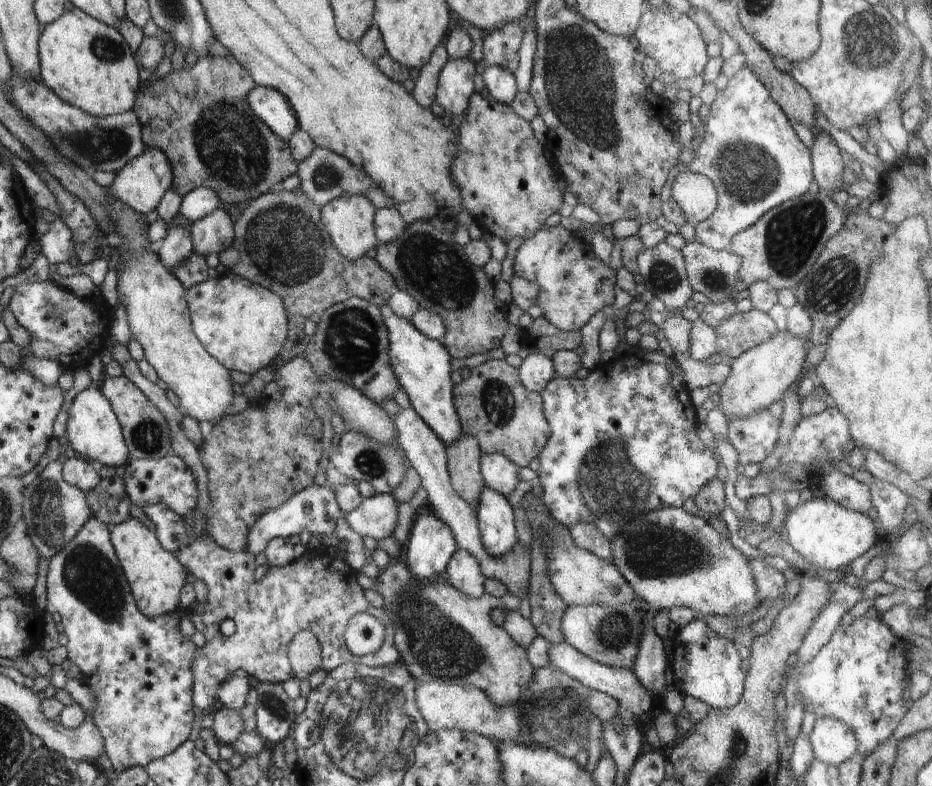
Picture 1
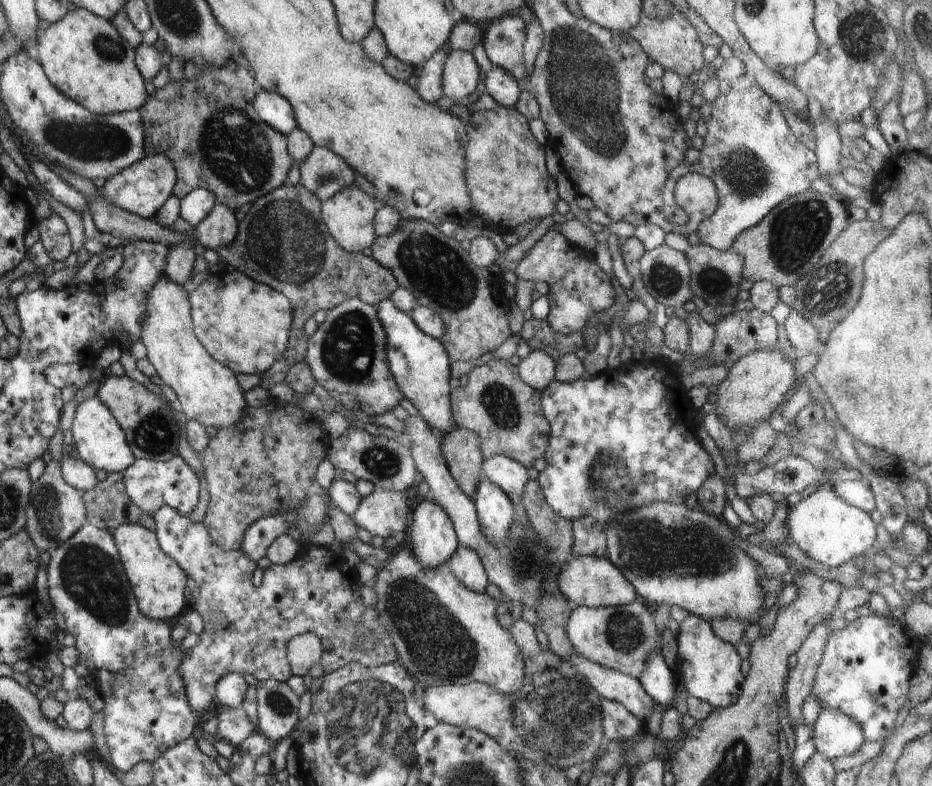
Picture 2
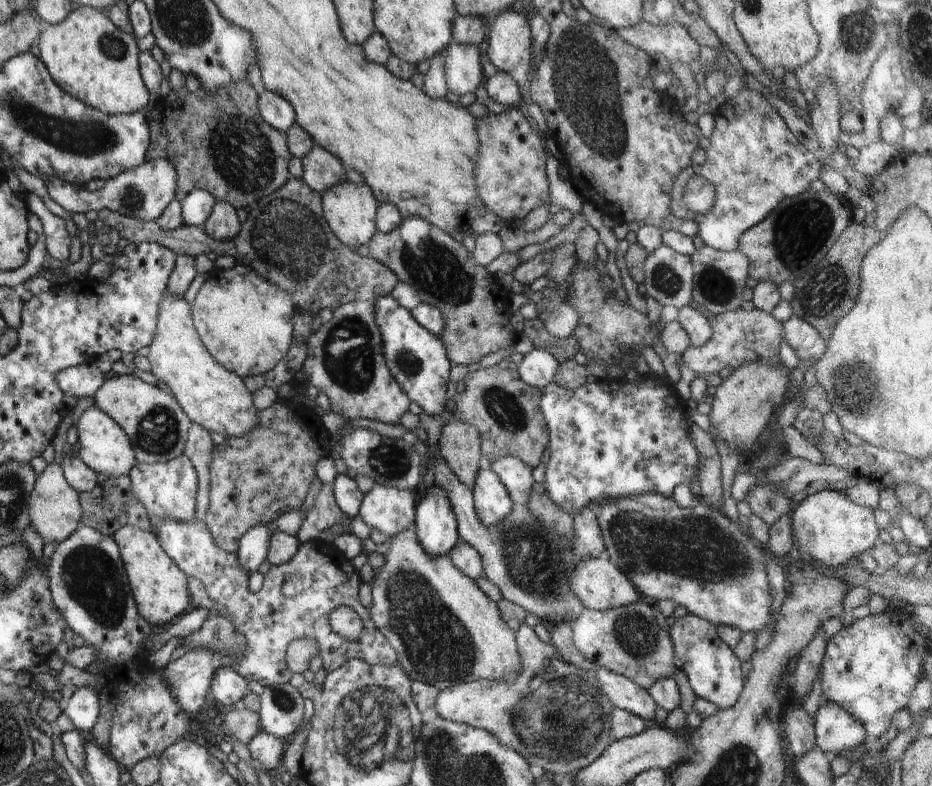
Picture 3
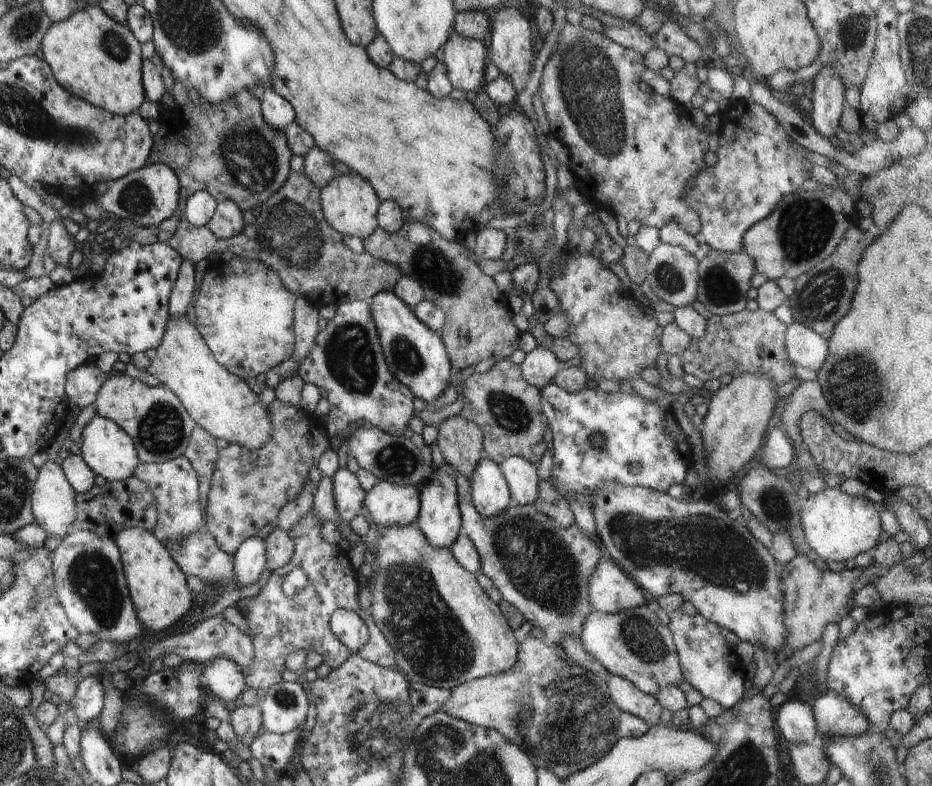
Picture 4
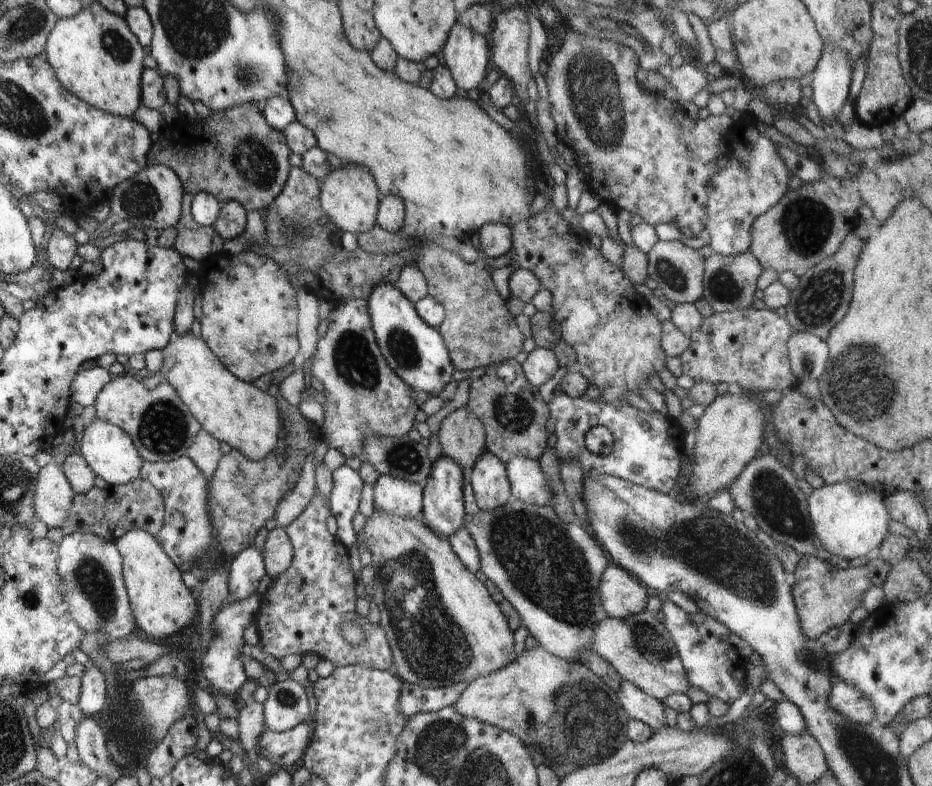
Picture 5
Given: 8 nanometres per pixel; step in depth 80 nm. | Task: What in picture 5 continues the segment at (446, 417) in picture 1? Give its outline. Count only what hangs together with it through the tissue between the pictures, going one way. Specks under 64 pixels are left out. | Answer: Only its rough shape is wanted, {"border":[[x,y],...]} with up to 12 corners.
{"border":[[375,284],[372,328],[388,366],[438,396],[455,370],[443,336],[395,284]]}

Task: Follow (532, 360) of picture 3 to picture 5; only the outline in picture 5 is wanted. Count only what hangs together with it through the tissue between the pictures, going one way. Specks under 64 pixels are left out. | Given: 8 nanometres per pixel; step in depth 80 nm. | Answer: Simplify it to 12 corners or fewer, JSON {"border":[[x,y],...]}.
{"border":[[536,347],[521,365],[535,387],[559,368],[554,352]]}

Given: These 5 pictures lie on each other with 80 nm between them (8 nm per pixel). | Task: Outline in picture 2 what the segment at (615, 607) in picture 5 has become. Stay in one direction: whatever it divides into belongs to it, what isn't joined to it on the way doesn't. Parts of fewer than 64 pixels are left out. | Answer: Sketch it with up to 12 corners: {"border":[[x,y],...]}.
{"border":[[571,557],[558,575],[572,606],[615,607],[637,599],[606,557]]}

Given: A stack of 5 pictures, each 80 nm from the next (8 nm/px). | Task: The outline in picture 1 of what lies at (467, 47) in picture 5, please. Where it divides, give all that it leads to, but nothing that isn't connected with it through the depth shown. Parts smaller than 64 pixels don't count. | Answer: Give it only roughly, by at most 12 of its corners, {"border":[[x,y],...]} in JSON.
{"border":[[448,59],[435,100],[445,114],[464,114],[474,94],[472,59]]}

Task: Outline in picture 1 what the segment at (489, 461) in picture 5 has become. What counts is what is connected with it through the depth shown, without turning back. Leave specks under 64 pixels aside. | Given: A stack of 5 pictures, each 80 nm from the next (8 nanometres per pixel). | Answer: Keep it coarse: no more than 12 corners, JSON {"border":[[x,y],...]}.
{"border":[[484,486],[477,525],[484,548],[507,555],[518,541],[508,497]]}

